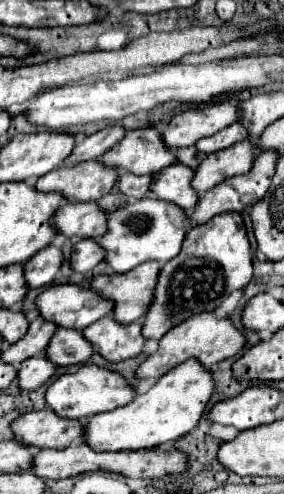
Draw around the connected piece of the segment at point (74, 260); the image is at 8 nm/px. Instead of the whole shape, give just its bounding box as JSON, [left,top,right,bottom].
[71,240,105,274]

